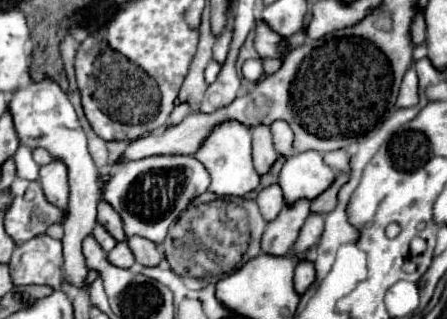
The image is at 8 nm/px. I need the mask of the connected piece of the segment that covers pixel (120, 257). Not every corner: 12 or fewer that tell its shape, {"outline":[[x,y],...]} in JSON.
{"outline":[[119,242],[107,260],[119,268],[131,268],[135,258],[125,242]]}

